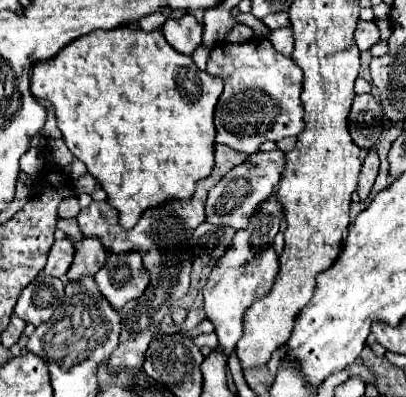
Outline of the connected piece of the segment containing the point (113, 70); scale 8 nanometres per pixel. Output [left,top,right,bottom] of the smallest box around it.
[31,27,223,229]

